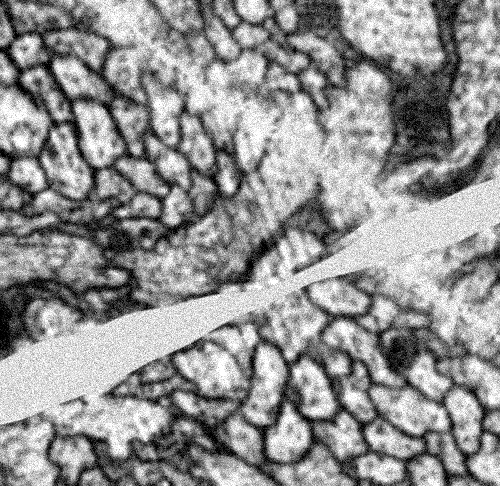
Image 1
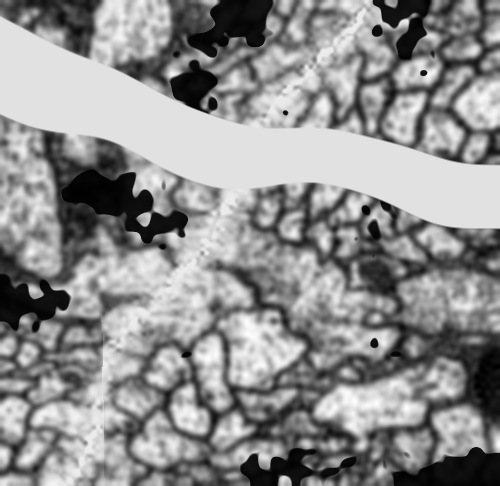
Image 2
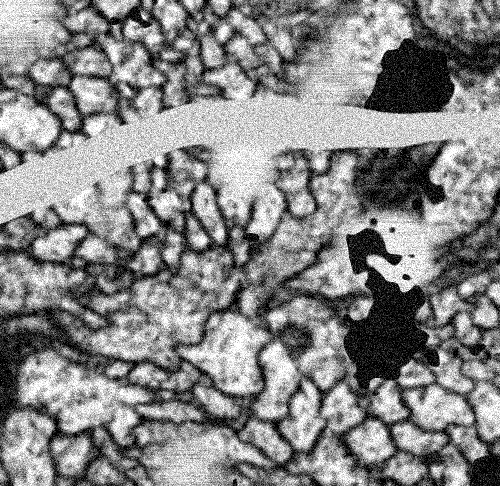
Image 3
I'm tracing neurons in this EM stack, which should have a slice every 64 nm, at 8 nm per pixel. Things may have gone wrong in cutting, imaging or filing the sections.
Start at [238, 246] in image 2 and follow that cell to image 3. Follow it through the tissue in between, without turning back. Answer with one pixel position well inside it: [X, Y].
[144, 323]

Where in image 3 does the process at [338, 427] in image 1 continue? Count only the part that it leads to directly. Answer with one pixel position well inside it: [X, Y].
[369, 442]

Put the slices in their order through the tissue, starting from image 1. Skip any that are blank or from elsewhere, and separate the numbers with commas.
1, 2, 3

